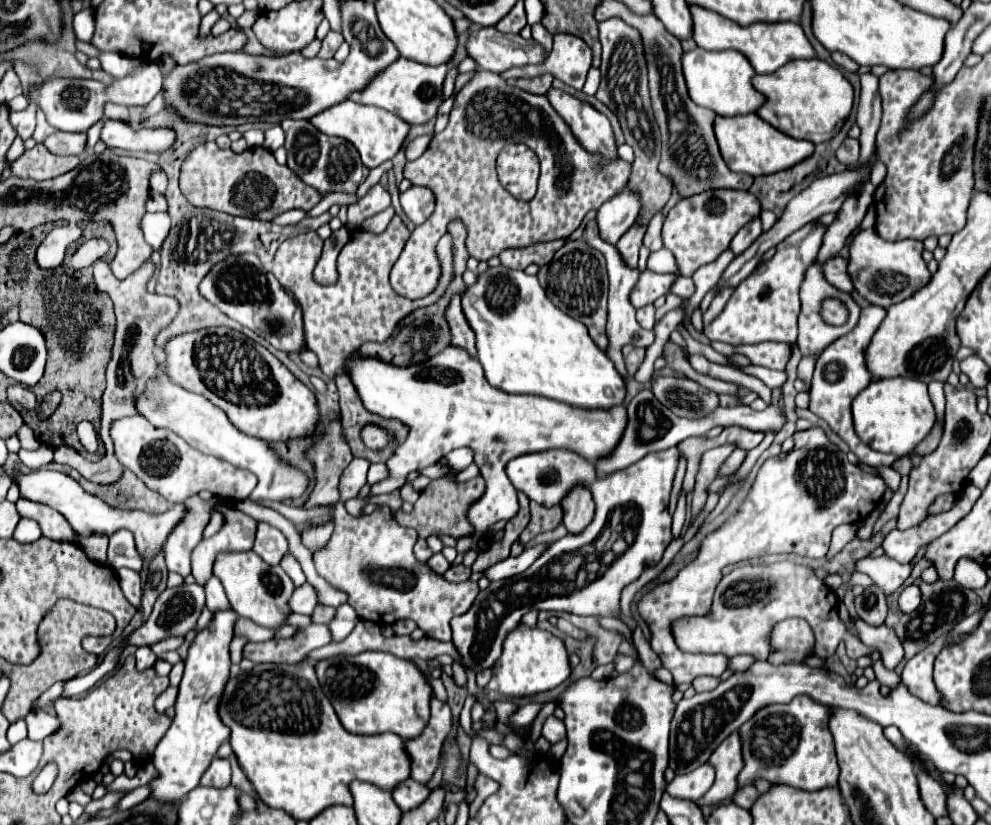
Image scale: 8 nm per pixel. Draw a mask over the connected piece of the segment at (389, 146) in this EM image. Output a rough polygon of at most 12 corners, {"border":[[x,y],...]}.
{"border":[[354,101],[314,115],[370,169],[392,159],[410,125]]}

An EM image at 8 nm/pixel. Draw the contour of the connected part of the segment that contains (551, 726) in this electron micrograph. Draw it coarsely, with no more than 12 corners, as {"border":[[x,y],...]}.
{"border":[[550,715],[546,723],[548,741],[566,737],[562,719]]}

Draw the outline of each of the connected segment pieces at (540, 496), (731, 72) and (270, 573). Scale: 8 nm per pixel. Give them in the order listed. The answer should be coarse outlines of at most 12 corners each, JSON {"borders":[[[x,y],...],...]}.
{"borders":[[[574,451],[520,455],[506,467],[528,499],[554,507],[596,481]],[[736,51],[682,57],[694,103],[722,117],[758,113],[766,97]],[[254,551],[220,553],[214,575],[240,617],[274,631],[296,587]]]}

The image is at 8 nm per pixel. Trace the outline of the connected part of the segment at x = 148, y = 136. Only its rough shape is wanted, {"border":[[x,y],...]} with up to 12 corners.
{"border":[[106,121],[106,147],[164,153],[176,133],[166,127],[134,127]]}

